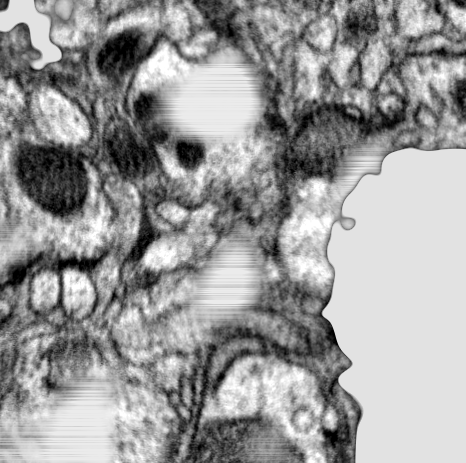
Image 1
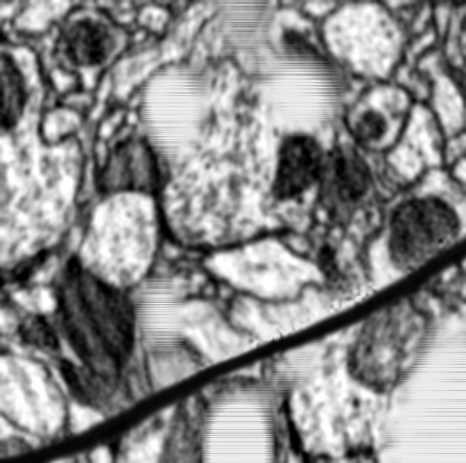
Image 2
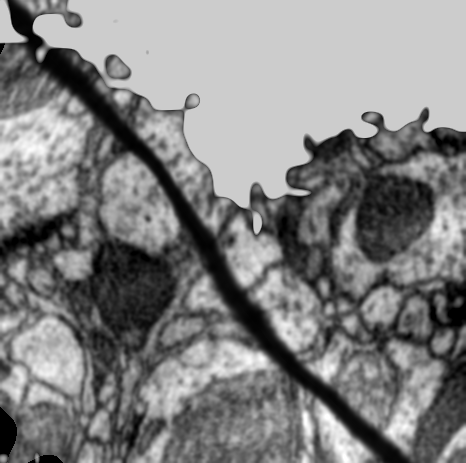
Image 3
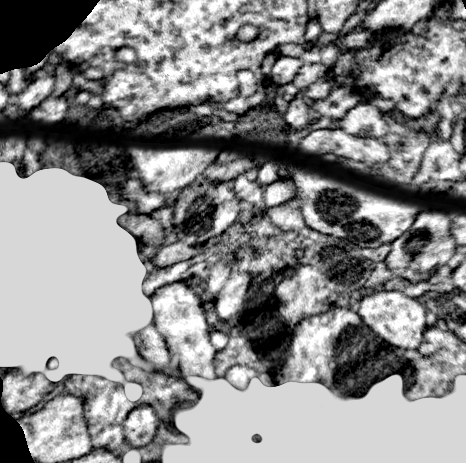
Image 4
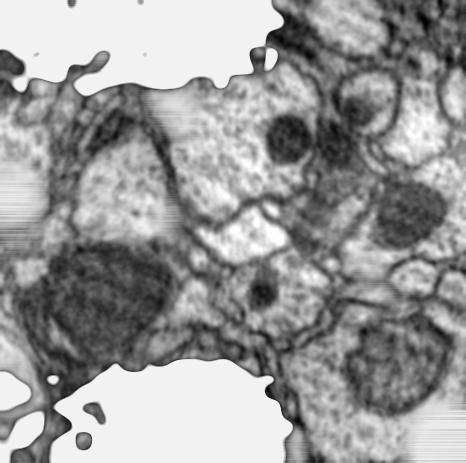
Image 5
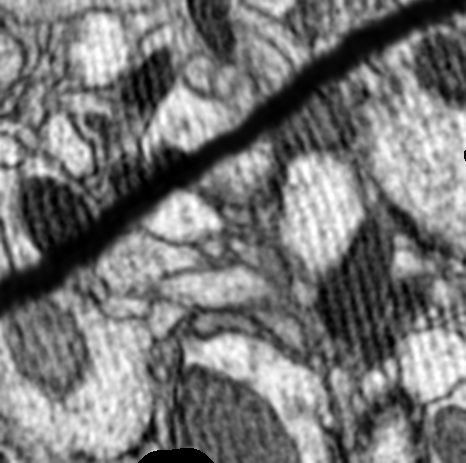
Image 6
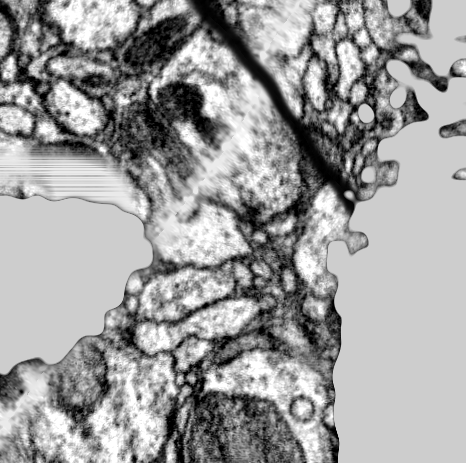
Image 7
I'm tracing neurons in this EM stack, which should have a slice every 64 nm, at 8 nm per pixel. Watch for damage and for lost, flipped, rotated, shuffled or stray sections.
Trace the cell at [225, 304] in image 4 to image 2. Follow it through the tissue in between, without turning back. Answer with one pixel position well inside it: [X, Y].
[267, 269]

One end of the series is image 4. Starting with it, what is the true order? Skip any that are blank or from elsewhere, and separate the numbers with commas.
4, 1, 7, 6, 2, 3, 5

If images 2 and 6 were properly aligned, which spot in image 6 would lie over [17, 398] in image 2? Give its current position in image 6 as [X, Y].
[443, 369]

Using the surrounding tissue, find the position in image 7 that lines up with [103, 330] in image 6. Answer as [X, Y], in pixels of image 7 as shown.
[135, 363]

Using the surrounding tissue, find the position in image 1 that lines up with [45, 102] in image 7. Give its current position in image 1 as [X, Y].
[30, 101]

